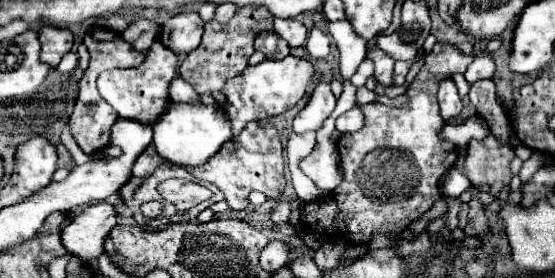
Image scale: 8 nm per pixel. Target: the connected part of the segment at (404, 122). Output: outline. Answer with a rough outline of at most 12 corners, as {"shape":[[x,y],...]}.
{"shape":[[435,43],[407,107],[341,135],[337,225],[401,235],[441,199],[457,147],[437,87],[471,55]]}

